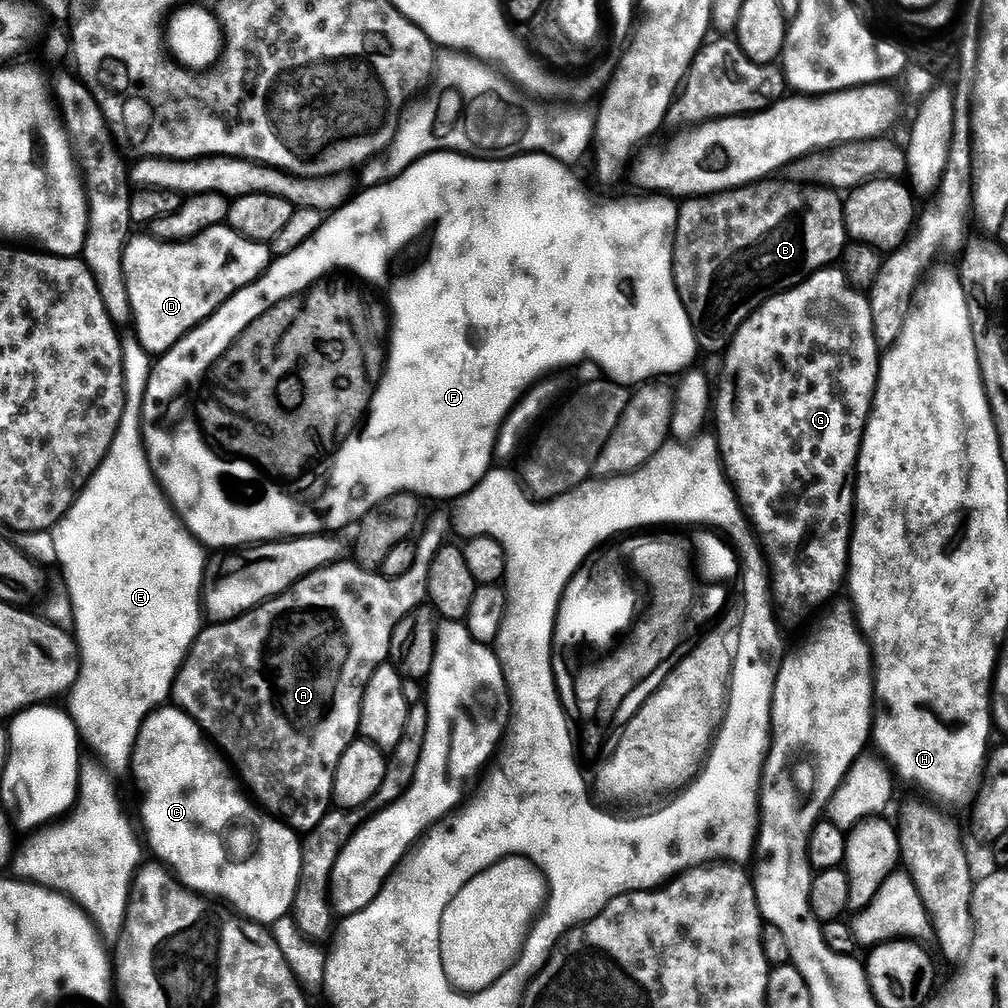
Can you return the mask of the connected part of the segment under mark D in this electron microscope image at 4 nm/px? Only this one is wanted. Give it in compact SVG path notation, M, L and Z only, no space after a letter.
M224 224L214 226L182 244L164 244L150 234L133 235L124 248L124 281L132 307L131 323L136 324L134 334L141 346L150 354L169 352L183 336L209 320L235 292L255 284L273 259L269 245L255 244L252 240L242 238L233 228Z

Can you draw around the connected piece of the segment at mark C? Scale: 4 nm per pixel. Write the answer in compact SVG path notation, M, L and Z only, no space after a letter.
M161 706L155 712L151 712L138 734L136 745L132 748L132 767L130 769L131 775L136 775L136 780L140 783L140 792L144 795L145 833L143 832L143 835L146 837L147 847L149 844L153 854L156 855L153 857L169 869L172 875L191 892L198 892L205 898L223 902L231 911L254 924L272 926L283 916L291 913L300 880L282 882L282 888L272 886L272 890L260 890L260 888L254 888L252 880L248 880L248 878L246 880L226 878L228 872L220 860L220 858L224 858L222 850L216 844L210 846L210 842L212 842L210 836L206 838L206 832L198 830L198 806L202 806L202 802L204 802L202 792L218 792L218 784L220 784L222 776L216 776L216 774L224 774L229 767L229 761L209 743L195 720L191 720L181 708Z

